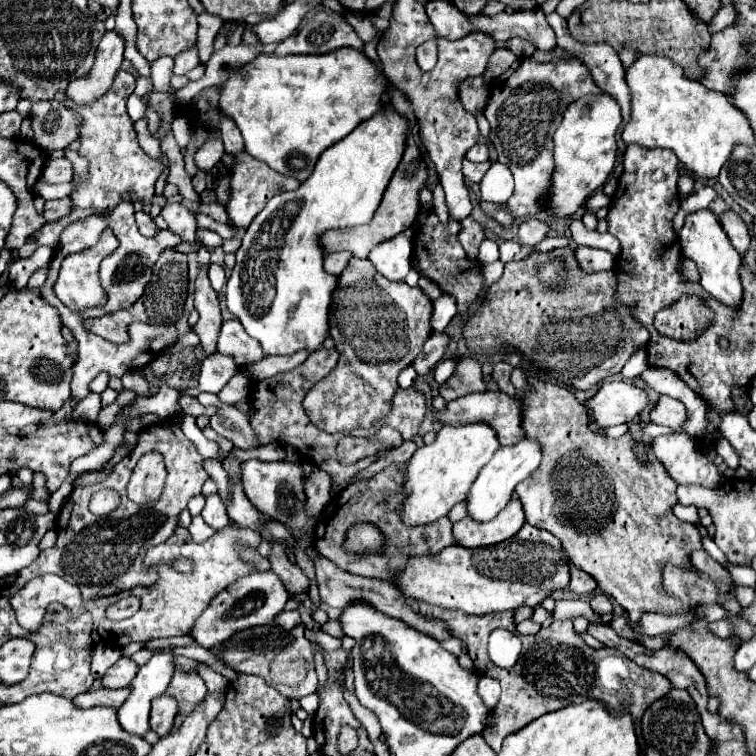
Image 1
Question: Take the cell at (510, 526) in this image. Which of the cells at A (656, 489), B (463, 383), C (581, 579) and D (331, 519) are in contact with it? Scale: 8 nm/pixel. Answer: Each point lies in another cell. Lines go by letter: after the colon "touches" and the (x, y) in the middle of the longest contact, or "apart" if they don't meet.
A: touches (522, 509)
B: apart
C: apart
D: touches (453, 534)

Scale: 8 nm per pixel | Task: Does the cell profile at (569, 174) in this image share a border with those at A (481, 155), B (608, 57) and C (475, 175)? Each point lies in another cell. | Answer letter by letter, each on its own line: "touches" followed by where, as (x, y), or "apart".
A: apart
B: touches (616, 101)
C: apart

